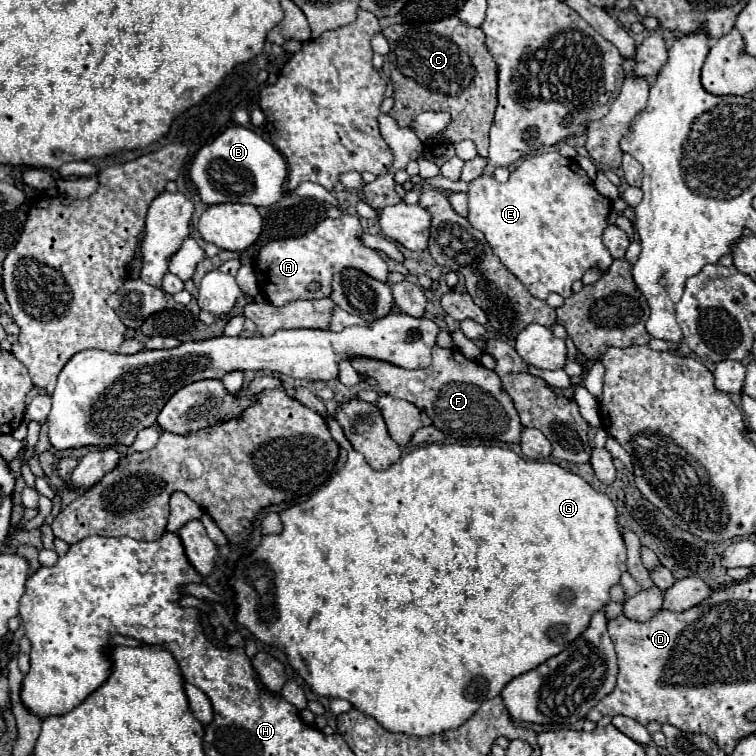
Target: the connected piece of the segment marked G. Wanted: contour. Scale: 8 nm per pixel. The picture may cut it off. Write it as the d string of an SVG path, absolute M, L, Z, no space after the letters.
M426 444L426 446L420 446L420 448L412 450L412 452L408 452L398 462L394 462L392 466L388 466L386 470L380 470L380 472L376 472L374 468L370 468L366 464L364 456L352 448L348 452L348 460L346 460L344 468L334 473L332 478L322 485L316 494L312 494L306 502L288 506L286 510L282 510L280 520L282 520L282 526L284 526L282 532L280 534L272 534L272 536L264 536L262 542L250 554L240 556L238 562L236 562L236 566L234 566L234 574L230 578L230 586L234 590L234 602L236 602L234 620L242 628L246 628L252 638L256 638L256 640L260 640L260 642L264 642L268 646L280 648L288 656L288 662L290 662L292 670L312 688L314 694L324 696L324 698L342 698L342 700L348 700L356 710L360 710L366 716L374 718L386 730L390 730L390 732L404 732L404 734L412 734L412 736L432 736L432 734L438 734L438 732L462 726L468 718L472 718L472 714L480 708L482 702L498 696L502 692L502 688L512 678L516 678L516 676L520 676L520 674L524 674L524 672L540 666L548 658L560 654L578 634L582 634L588 628L590 616L596 610L600 610L600 608L604 608L608 604L608 600L610 600L610 594L608 594L610 586L618 584L620 574L626 570L626 546L624 546L624 540L622 540L620 530L618 530L616 508L614 508L614 504L610 502L610 498L606 494L596 492L580 476L576 476L576 474L560 468L558 464L552 464L552 462L532 462L532 460L526 460L526 458L518 456L516 452L512 452L508 448L498 448L498 446L476 446L474 448L474 446L462 446L462 444Z

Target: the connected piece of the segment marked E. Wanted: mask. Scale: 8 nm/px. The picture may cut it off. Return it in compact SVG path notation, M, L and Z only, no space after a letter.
M544 152L530 156L520 162L512 172L508 182L500 184L494 176L480 176L468 184L468 222L484 232L494 254L502 264L528 288L528 292L544 300L550 292L556 292L564 298L572 294L572 282L580 280L586 270L594 264L608 270L612 256L602 244L602 232L608 226L606 218L610 212L610 200L600 196L586 176L586 172L574 162L558 152Z

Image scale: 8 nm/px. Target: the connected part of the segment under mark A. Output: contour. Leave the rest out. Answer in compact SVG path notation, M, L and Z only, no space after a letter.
M350 214L334 220L326 218L314 228L314 232L308 232L300 238L266 242L258 250L254 262L260 292L272 306L286 306L294 300L328 298L332 294L332 276L346 268L362 270L380 282L388 282L390 274L386 260L376 250L362 244L362 224L358 216Z

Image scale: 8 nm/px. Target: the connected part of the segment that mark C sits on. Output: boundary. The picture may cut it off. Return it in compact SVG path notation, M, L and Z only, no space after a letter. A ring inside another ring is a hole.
M450 16L438 22L430 24L392 24L382 30L384 38L390 44L390 78L394 86L394 106L390 110L390 116L400 124L400 126L410 126L412 118L416 118L422 112L440 112L446 110L452 116L452 122L444 128L444 132L436 134L432 142L450 142L456 144L464 138L470 138L480 156L488 156L488 132L494 120L494 110L496 110L496 94L498 94L498 66L494 58L488 54L486 42L484 42L484 32L482 28L468 26L462 22L458 16ZM450 80L456 80L456 94L450 92Z

